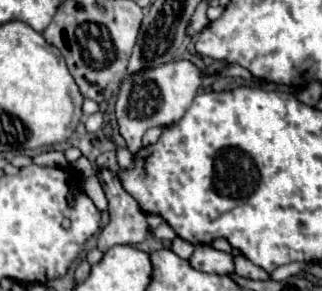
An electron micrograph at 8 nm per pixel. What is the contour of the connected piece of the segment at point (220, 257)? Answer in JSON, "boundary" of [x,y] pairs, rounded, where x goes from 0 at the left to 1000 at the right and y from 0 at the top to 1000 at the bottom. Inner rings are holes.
{"boundary":[[[609,842],[596,883],[584,890],[584,904],[634,938],[677,938],[677,945],[702,945],[714,931],[727,931],[727,904],[720,904],[720,876],[714,869],[689,869],[671,863],[646,842]]]}

